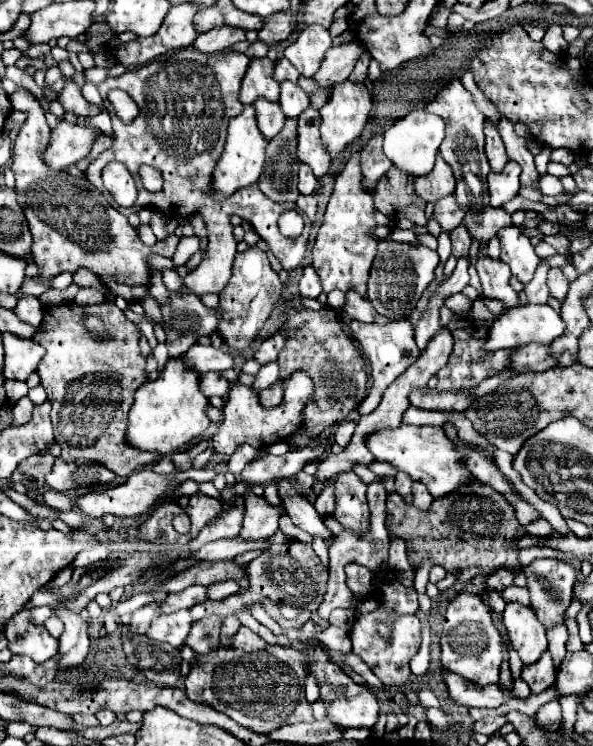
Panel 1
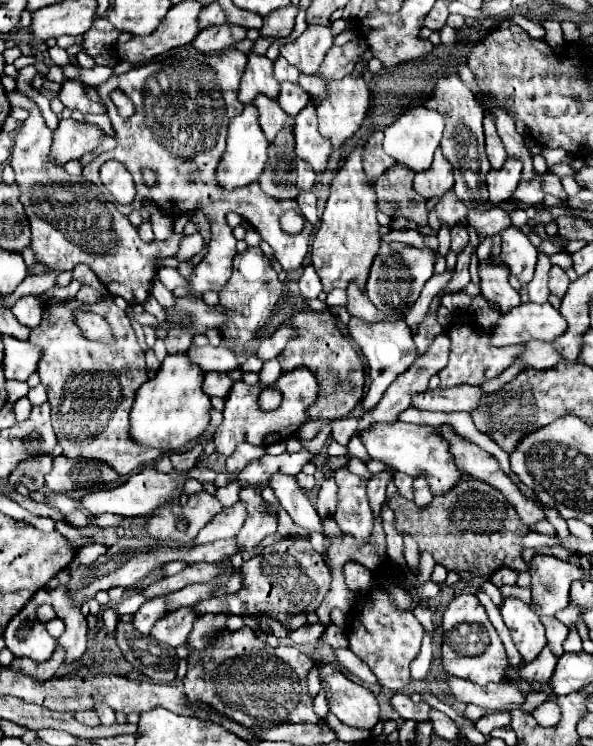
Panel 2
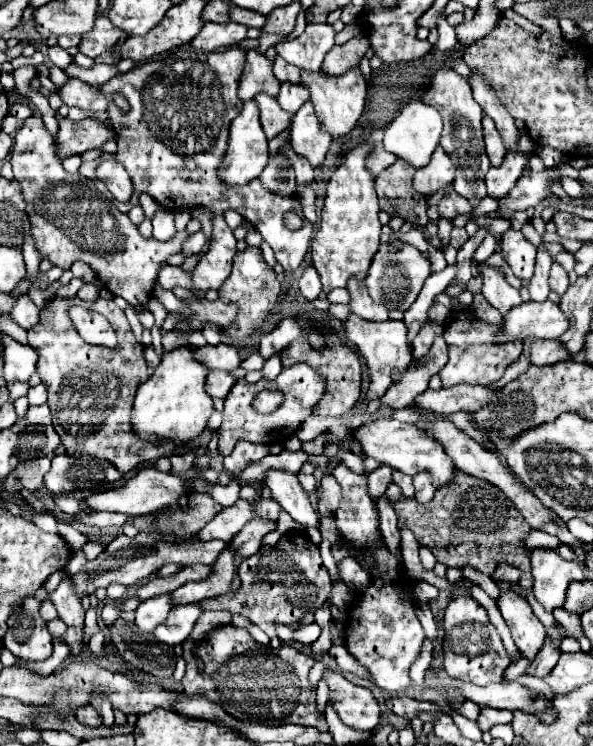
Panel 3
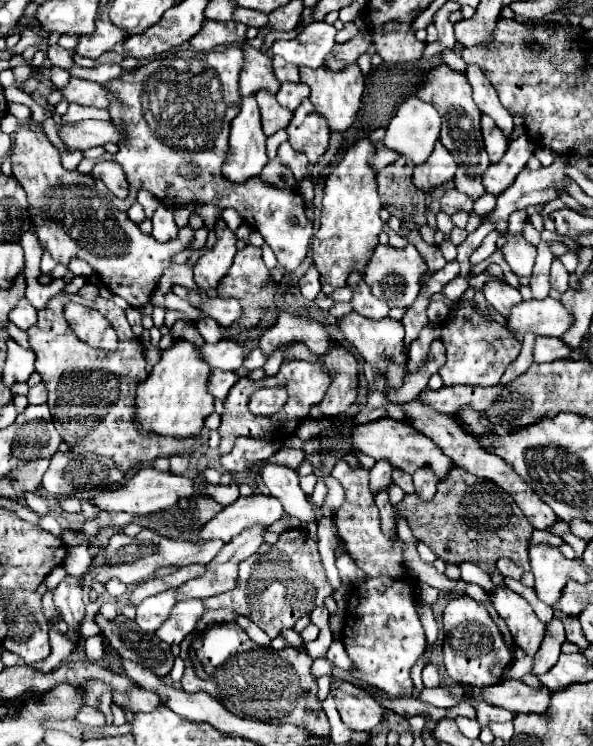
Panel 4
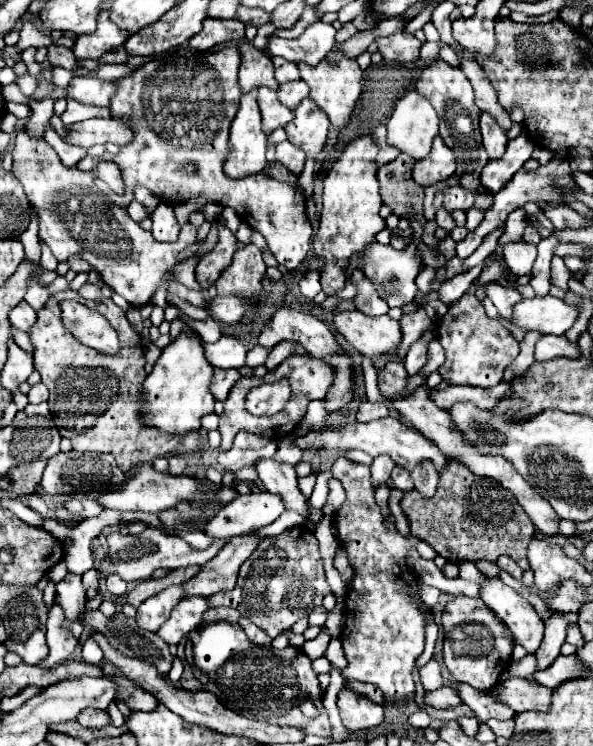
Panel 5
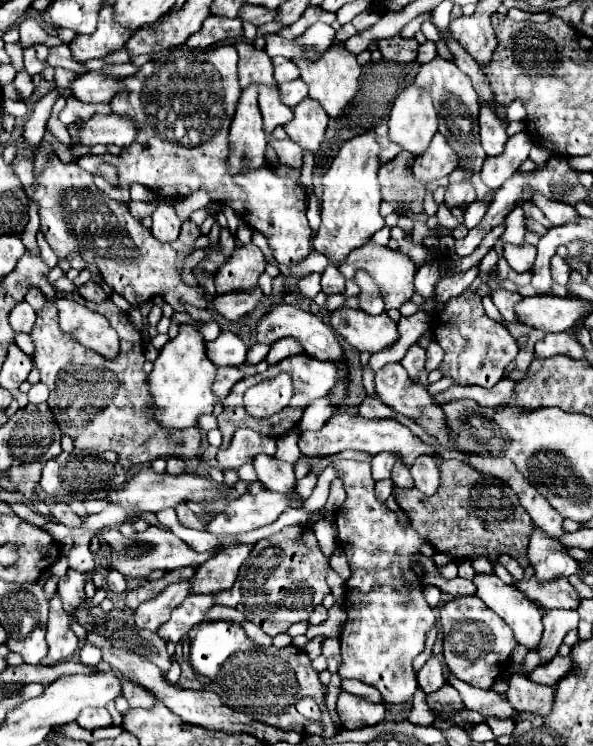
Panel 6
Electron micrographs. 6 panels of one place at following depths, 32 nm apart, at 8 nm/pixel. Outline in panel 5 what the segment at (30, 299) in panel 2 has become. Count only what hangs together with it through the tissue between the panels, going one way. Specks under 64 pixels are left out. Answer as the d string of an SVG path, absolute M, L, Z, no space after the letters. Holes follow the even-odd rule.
M22 300L22 302L10 312L10 324L12 324L14 328L18 328L18 330L28 332L34 322L36 322L36 310L34 310L26 300Z

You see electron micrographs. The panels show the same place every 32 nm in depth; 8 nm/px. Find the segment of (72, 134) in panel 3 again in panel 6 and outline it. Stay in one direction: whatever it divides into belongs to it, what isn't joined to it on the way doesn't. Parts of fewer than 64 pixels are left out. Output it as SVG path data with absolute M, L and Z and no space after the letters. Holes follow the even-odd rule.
M108 114L94 116L82 124L76 124L78 140L76 144L94 146L94 144L116 144L128 146L136 138L136 128L132 128L132 120L124 120L124 116Z

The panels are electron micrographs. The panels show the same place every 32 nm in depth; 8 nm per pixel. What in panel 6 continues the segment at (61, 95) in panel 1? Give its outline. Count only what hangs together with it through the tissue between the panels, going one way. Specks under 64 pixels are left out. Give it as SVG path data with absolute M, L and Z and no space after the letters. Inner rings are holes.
M88 72L88 74L76 76L68 90L80 102L102 104L102 102L110 102L112 96L116 92L120 92L120 80L118 78L106 78L98 72Z

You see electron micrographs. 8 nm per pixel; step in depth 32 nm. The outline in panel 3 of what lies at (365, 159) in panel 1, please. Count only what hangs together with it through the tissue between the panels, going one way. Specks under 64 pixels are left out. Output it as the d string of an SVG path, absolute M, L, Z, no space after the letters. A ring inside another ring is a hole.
M374 130L370 134L370 138L366 140L370 144L370 152L368 152L368 158L366 158L366 168L372 176L378 176L384 168L388 168L396 162L396 156L384 152L382 136L384 136L384 130Z

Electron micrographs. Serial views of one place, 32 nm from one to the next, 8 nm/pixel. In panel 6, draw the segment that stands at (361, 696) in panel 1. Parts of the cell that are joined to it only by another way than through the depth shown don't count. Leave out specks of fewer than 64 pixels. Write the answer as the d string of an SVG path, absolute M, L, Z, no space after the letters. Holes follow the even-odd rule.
M340 692L338 696L338 714L346 720L346 730L356 730L364 726L374 726L384 720L384 704L368 702L360 696Z

